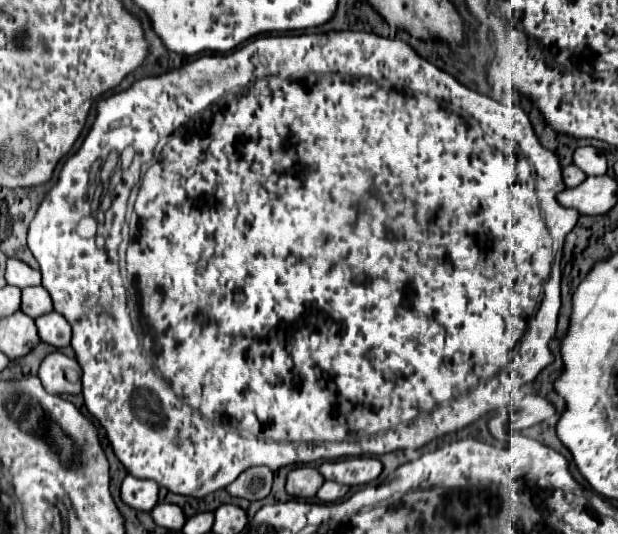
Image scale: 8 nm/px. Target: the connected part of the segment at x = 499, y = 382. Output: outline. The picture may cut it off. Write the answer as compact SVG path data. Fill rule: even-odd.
M351 30L265 36L231 54L201 56L165 74L141 78L127 90L101 100L97 110L99 116L81 148L65 162L57 184L41 202L29 226L27 242L41 266L43 286L53 298L55 310L73 328L71 346L83 368L85 406L107 430L115 456L123 462L129 474L155 480L173 494L205 498L211 492L227 488L251 466L269 466L275 472L289 464L309 464L365 454L381 456L405 448L417 450L439 436L473 424L487 412L507 408L505 404L511 404L515 386L519 388L533 382L537 374L553 362L549 340L555 334L561 308L563 244L565 236L575 228L581 216L577 210L557 202L557 194L565 190L559 158L555 152L541 146L529 116L519 106L507 106L465 88L453 76L421 58L409 44ZM171 134L173 136L165 144L159 160L143 176L129 224L129 292L137 296L141 312L141 330L135 332L127 310L127 290L119 272L117 248L121 244L121 222L125 220L125 206L131 191L141 180L141 164L149 162L157 142ZM127 146L135 150L135 158L133 164L123 170L123 192L107 210L107 224L111 226L107 242L103 248L97 248L95 238L85 240L75 232L79 218L87 216L91 208L89 172L95 162L103 164L109 152L121 152Z

